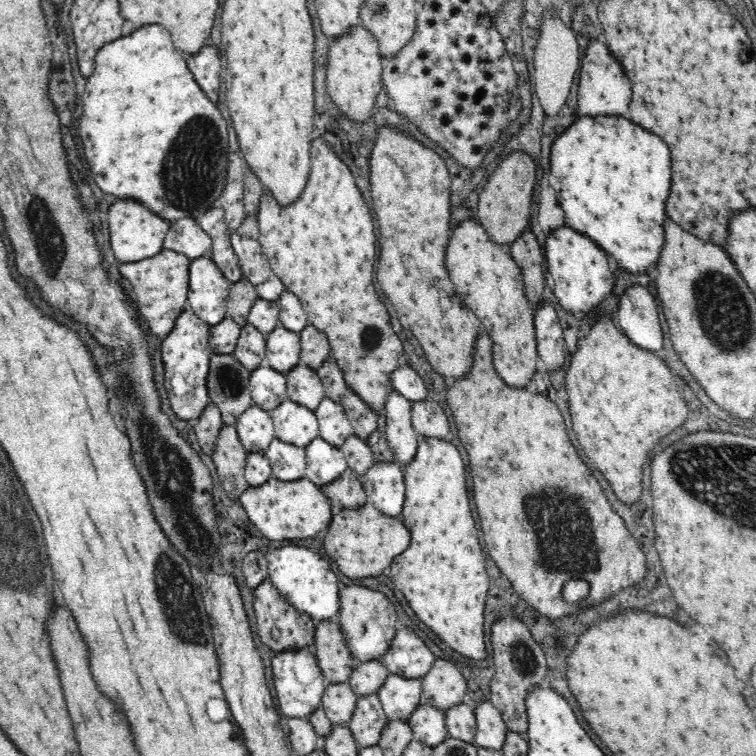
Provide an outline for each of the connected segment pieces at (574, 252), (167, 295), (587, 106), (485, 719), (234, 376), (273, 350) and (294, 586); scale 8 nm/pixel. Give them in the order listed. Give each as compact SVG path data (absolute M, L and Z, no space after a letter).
M564 224L547 234L544 242L547 278L554 296L564 309L577 317L592 313L606 296L610 295L616 280L616 272L608 267L608 258L590 237Z
M162 249L156 256L133 263L121 263L120 274L132 286L136 308L146 320L149 332L164 338L172 332L176 319L188 307L189 266L191 259L180 252Z
M590 39L586 54L580 63L580 78L578 78L577 103L584 116L618 115L628 118L630 110L630 82L624 76L622 66L612 58L610 50L597 39Z
M482 701L475 706L474 712L477 731L472 743L480 748L502 751L508 730L500 711L490 701Z
M213 354L207 378L209 400L221 411L224 425L236 425L239 416L255 405L248 390L251 372L232 355Z
M279 325L266 336L265 364L282 375L288 375L300 364L301 342L299 333Z
M282 546L266 554L269 581L276 590L299 611L311 616L316 622L329 621L340 610L339 588L328 560L320 558L318 552L310 552L306 546Z

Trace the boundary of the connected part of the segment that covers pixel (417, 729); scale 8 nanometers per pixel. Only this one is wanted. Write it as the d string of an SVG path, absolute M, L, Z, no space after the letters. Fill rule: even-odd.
M420 704L409 715L408 724L413 738L426 746L438 746L448 737L445 725L445 711L430 704Z

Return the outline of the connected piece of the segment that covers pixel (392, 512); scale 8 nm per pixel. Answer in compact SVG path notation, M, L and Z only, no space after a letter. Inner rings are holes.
M394 461L375 462L366 474L359 475L367 500L380 512L395 517L403 510L405 477L403 465Z

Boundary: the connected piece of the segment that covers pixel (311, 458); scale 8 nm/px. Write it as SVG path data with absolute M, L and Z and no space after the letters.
M320 436L306 446L305 455L305 478L320 488L337 480L348 469L346 457L339 447L328 444Z

